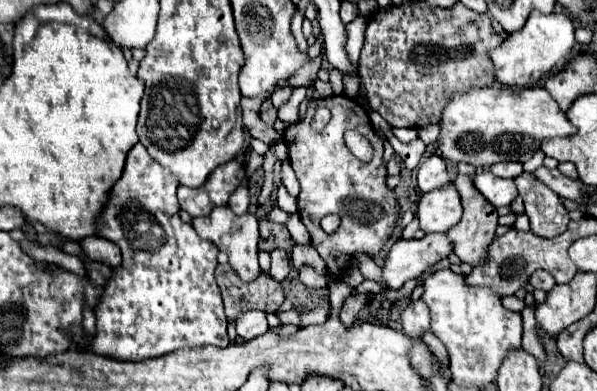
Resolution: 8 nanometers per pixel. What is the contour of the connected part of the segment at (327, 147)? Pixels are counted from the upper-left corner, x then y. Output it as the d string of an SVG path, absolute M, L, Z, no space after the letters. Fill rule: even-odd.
M334 95L328 99L312 99L306 117L286 127L284 143L288 147L290 165L300 181L298 215L308 227L312 245L326 261L328 271L334 273L336 279L342 279L342 273L348 269L348 263L356 253L366 253L376 259L396 227L398 201L394 201L394 193L386 185L378 185L378 171L384 169L382 161L384 145L374 135L366 109L358 105L356 99L348 99L344 95ZM320 105L328 107L332 111L332 117L328 125L320 133L316 133L310 129L310 121L314 117L316 107ZM346 131L360 131L370 141L374 149L372 161L364 163L350 153L344 141ZM330 213L336 213L342 219L338 231L332 235L324 233L320 227L320 219Z

